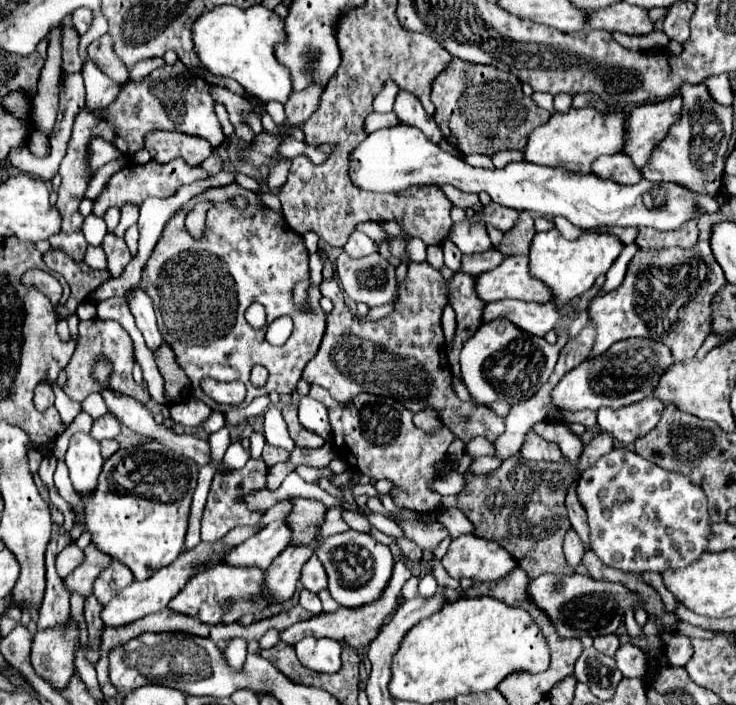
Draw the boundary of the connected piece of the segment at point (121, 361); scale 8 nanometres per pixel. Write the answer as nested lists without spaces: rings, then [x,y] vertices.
[[[92,320],[92,322],[80,322],[80,342],[76,346],[76,352],[70,360],[70,364],[66,366],[66,374],[68,374],[68,384],[64,388],[64,392],[76,400],[76,402],[84,402],[91,393],[100,392],[102,386],[92,377],[92,368],[95,360],[108,360],[112,364],[112,372],[108,376],[108,388],[122,392],[126,396],[132,396],[136,400],[148,400],[148,392],[138,386],[132,380],[132,368],[134,368],[134,342],[128,336],[128,332],[114,320]]]

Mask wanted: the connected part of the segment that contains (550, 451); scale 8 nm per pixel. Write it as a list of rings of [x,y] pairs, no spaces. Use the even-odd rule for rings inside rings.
[[[530,430],[524,438],[524,446],[520,454],[526,460],[555,462],[563,458],[558,446],[552,442],[544,442],[534,430]]]

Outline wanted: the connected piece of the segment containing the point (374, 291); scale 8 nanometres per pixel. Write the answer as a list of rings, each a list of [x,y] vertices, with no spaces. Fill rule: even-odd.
[[[342,252],[336,258],[336,276],[354,302],[382,306],[396,296],[394,266],[378,252],[364,258],[350,258]]]

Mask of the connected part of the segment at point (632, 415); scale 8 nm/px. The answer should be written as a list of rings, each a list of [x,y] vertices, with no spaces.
[[[644,398],[620,410],[600,408],[596,416],[600,428],[608,432],[614,440],[622,444],[632,444],[636,442],[636,438],[642,438],[644,434],[648,434],[648,430],[652,430],[658,424],[662,410],[662,402],[658,402],[656,398]]]

